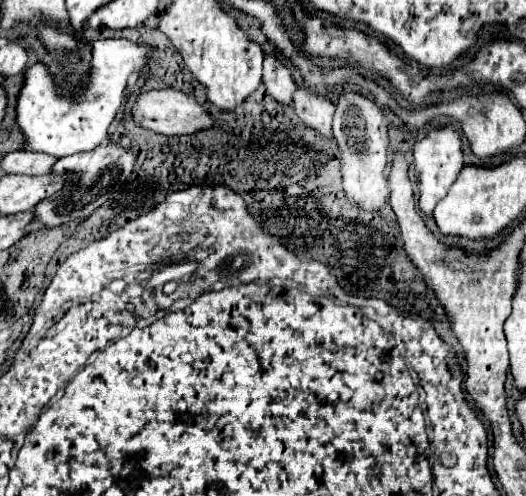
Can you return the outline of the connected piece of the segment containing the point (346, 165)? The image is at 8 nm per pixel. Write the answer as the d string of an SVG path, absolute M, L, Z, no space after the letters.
M353 91L341 93L333 119L333 135L341 149L341 173L347 197L365 211L381 209L389 197L389 185L383 175L389 163L387 161L389 137L387 137L385 113L371 95L361 95Z

